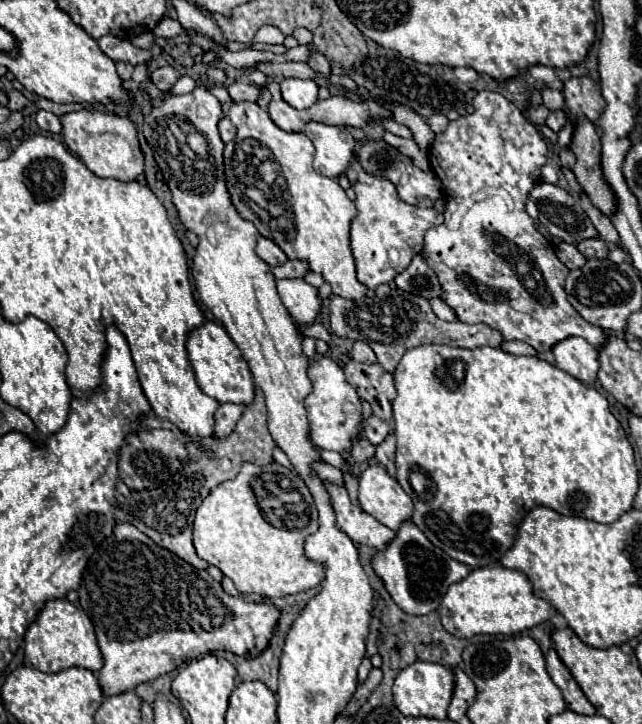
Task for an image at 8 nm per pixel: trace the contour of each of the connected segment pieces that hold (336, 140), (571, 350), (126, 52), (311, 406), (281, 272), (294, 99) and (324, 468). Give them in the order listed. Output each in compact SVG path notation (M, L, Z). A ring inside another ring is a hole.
M309 122L303 130L315 146L313 168L327 178L341 176L353 160L355 140L343 126L327 126L321 122Z
M577 336L565 338L563 342L557 342L551 348L551 352L555 356L557 368L569 372L571 376L575 376L585 384L591 384L597 380L597 370L599 370L597 350L587 340Z
M103 36L97 40L99 42L99 48L115 62L123 60L123 62L129 62L133 66L137 64L147 64L151 62L153 58L161 56L161 46L153 44L151 48L137 48L133 46L129 40L121 40L117 36Z
M327 356L311 360L307 374L313 384L313 392L305 398L305 410L309 418L309 440L317 448L341 452L351 446L353 436L359 432L357 426L361 422L361 402L357 398L357 392L345 380L341 366Z
M287 260L285 264L273 268L273 276L277 280L281 280L281 278L303 278L307 272L309 272L309 266L307 266L307 262L301 262L301 260Z
M285 78L281 80L281 94L283 100L289 106L295 106L297 110L309 108L317 100L317 84L313 80L297 80L297 78Z
M313 462L311 466L311 472L323 480L331 480L331 482L337 482L337 484L343 484L343 474L339 468L331 466L331 464L323 464L323 462Z

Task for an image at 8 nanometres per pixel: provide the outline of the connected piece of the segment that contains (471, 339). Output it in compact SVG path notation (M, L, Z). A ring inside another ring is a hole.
M391 290L387 296L361 298L359 302L351 302L339 296L331 296L329 300L329 326L331 332L339 338L349 338L353 342L365 342L377 356L377 362L387 370L395 372L403 354L421 344L447 344L459 348L479 348L479 346L499 346L503 342L501 334L485 324L463 324L463 322L445 322L439 320L431 304L407 292Z

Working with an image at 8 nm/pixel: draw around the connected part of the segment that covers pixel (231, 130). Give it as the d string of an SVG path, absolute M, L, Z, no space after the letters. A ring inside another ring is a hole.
M221 118L219 120L219 134L221 134L221 140L227 144L227 142L233 142L237 128L233 126L233 122L229 118Z

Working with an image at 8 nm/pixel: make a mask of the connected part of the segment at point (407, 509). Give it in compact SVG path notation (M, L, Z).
M369 466L361 472L359 504L391 530L399 530L401 522L409 520L413 514L411 498L383 466Z

